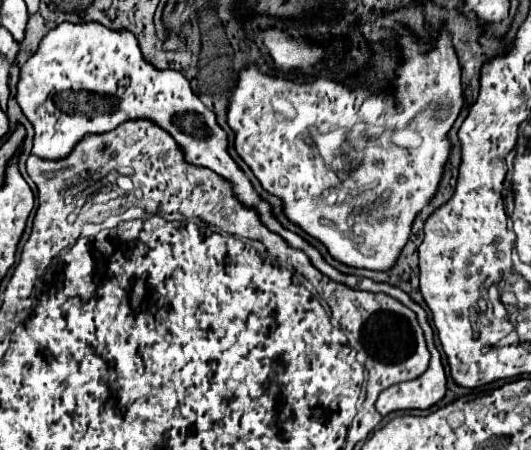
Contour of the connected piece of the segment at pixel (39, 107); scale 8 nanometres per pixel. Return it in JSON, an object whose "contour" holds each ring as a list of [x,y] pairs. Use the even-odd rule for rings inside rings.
{"contour":[[[61,23],[47,31],[47,35],[41,39],[37,51],[27,59],[27,63],[21,67],[19,83],[17,83],[17,103],[21,105],[23,113],[35,127],[35,141],[33,141],[33,153],[43,159],[63,159],[69,155],[73,145],[87,133],[105,133],[115,129],[119,123],[129,119],[151,119],[159,127],[163,127],[167,133],[173,135],[173,139],[179,143],[179,147],[185,153],[185,159],[193,165],[203,165],[215,171],[217,175],[229,179],[233,183],[233,191],[237,199],[245,205],[253,205],[253,209],[259,213],[261,221],[275,233],[279,233],[291,247],[301,249],[307,253],[311,263],[329,279],[349,285],[353,289],[365,289],[365,291],[383,291],[397,301],[401,301],[405,307],[417,313],[419,325],[425,331],[427,347],[431,351],[429,369],[405,383],[397,383],[389,389],[385,389],[375,403],[375,409],[381,415],[387,415],[391,411],[401,409],[429,409],[435,405],[447,389],[445,369],[441,365],[441,355],[435,349],[433,343],[433,331],[427,323],[427,313],[399,287],[389,283],[377,283],[367,277],[347,275],[337,271],[333,265],[329,265],[323,255],[301,235],[285,229],[279,219],[273,215],[271,205],[263,201],[257,191],[253,189],[251,181],[245,177],[241,167],[231,159],[227,151],[227,133],[219,127],[215,113],[207,109],[201,99],[191,91],[189,81],[175,69],[157,69],[153,63],[149,63],[141,49],[137,37],[127,29],[109,29],[101,23]]]}

